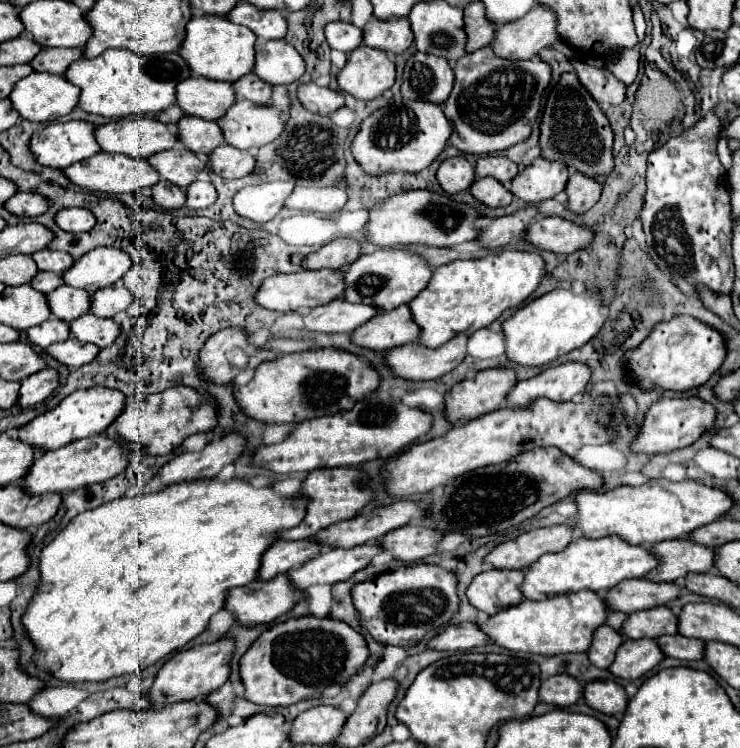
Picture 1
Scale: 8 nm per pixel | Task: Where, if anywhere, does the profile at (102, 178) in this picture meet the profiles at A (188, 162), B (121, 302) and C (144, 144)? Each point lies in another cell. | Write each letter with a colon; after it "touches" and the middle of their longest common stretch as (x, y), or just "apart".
A: touches (155, 168)
B: apart
C: touches (124, 154)

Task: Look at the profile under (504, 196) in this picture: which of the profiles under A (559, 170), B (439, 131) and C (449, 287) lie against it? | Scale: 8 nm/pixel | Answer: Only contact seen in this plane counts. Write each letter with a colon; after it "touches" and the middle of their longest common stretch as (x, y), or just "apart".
A: touches (511, 191)
B: apart
C: apart

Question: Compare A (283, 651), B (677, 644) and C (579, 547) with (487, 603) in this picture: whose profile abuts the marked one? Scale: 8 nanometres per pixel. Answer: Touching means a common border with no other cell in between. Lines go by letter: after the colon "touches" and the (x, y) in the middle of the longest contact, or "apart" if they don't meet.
A: apart
B: apart
C: touches (521, 585)

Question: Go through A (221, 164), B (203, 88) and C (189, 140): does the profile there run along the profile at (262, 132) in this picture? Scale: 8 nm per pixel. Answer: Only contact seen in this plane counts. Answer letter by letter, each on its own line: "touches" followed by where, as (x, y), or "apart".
A: touches (238, 147)
B: touches (227, 109)
C: touches (221, 130)

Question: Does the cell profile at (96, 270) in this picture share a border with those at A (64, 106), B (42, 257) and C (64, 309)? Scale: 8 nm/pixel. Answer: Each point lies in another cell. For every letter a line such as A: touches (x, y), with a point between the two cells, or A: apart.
A: apart
B: touches (68, 268)
C: touches (77, 288)

